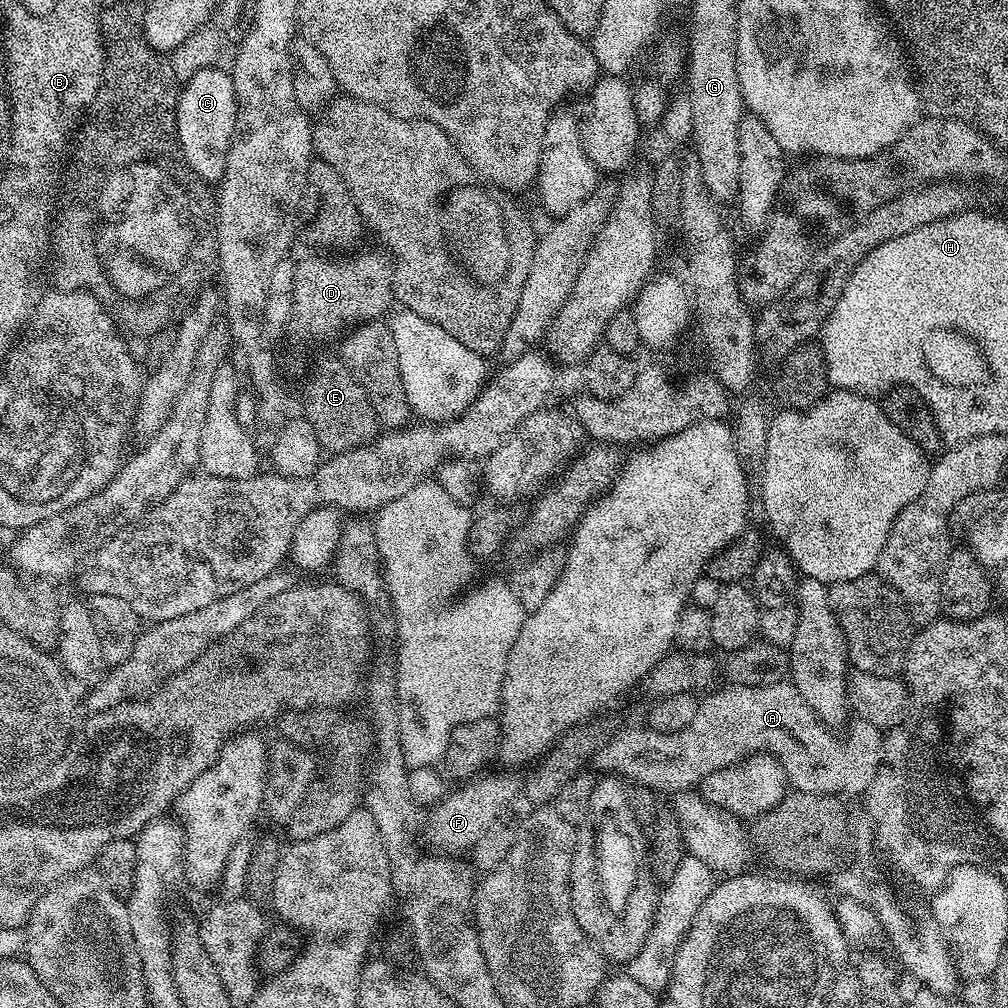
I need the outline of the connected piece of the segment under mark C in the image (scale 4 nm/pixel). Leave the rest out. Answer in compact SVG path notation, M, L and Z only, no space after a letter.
M220 66L198 70L194 78L183 81L175 104L176 133L184 161L207 182L219 182L224 177L226 158L236 135L238 109L231 71L223 72Z

